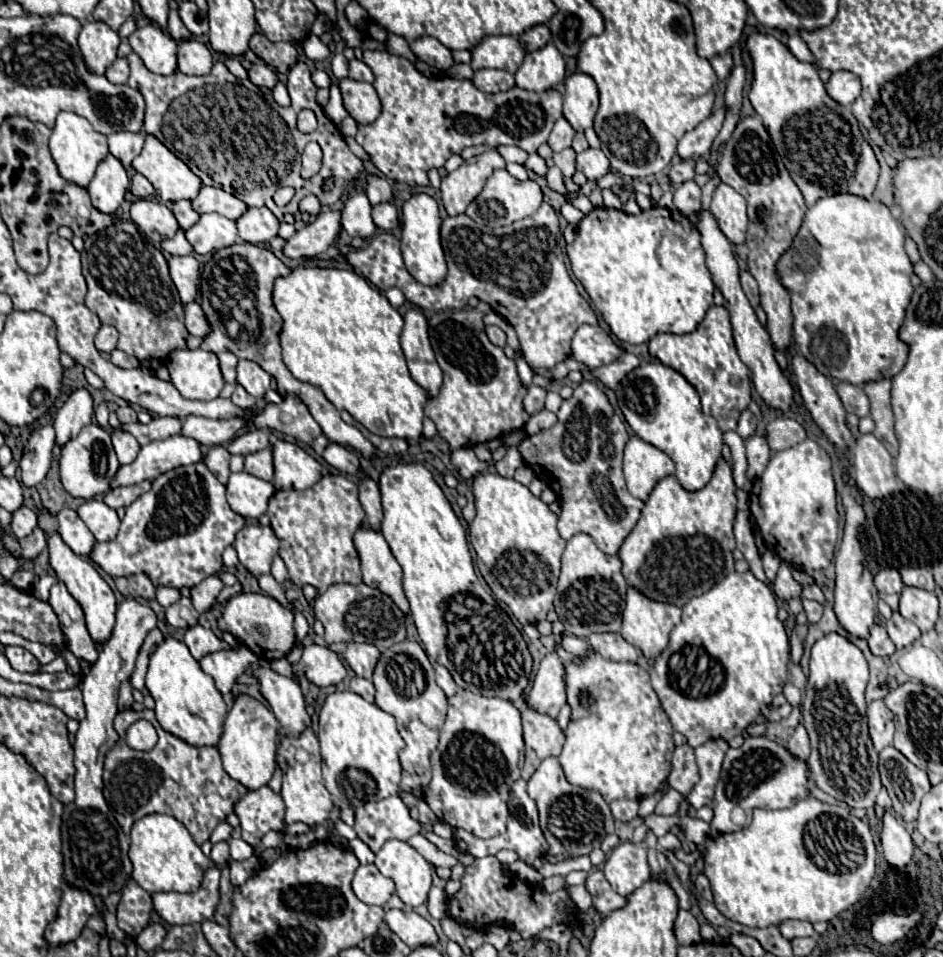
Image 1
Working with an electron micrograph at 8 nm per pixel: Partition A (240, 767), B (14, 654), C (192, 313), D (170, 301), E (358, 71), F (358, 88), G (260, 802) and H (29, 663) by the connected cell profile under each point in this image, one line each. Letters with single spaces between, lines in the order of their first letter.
A
B H
C
D
E
F
G

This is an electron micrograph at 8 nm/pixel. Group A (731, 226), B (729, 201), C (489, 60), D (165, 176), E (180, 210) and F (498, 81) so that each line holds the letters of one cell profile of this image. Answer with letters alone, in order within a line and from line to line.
A B
C
D
E
F

